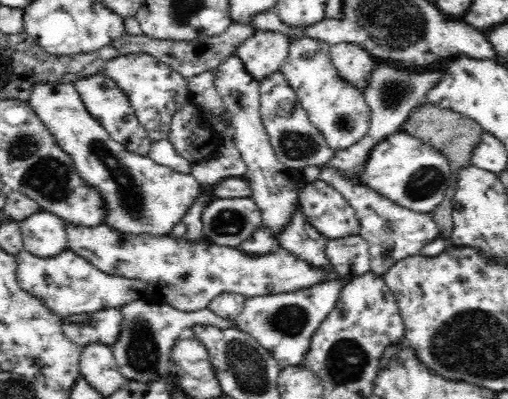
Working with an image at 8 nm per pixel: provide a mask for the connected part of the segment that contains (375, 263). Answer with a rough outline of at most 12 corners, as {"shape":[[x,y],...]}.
{"shape":[[319,179],[348,201],[382,276],[436,240],[430,213],[419,213],[346,179]]}

